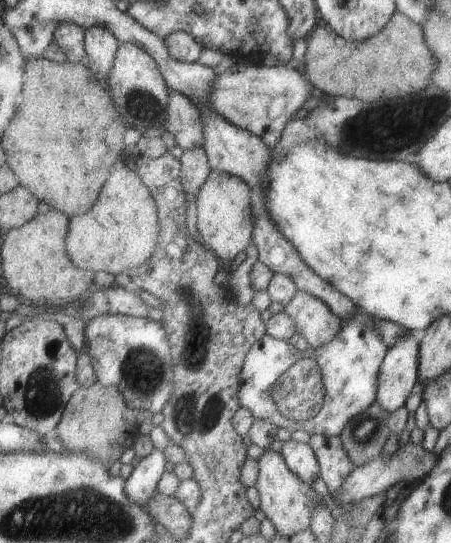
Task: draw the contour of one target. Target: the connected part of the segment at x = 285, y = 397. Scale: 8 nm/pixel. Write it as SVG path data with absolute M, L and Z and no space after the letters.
M312 359L298 360L270 387L270 398L288 420L304 422L322 406L324 385L320 368Z

